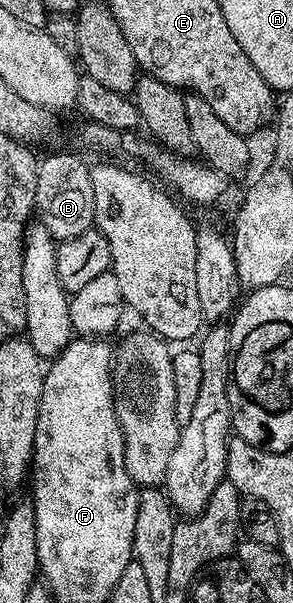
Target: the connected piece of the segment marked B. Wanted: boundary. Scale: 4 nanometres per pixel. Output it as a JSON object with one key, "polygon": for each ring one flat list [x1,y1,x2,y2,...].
{"polygon":[[66,151,43,158,38,164,34,205,37,222,44,225,55,241,80,237,80,233,91,230,94,227,94,190,88,163]]}

